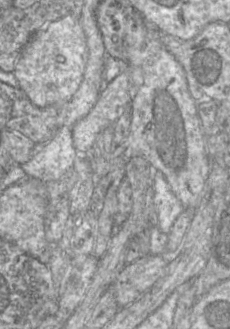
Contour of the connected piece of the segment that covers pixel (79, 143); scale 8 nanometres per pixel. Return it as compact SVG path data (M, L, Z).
M128 66L124 72L104 85L97 102L92 110L82 119L77 121L72 129L72 138L75 149L79 154L91 154L94 142L98 135L107 127L114 125L115 121L127 110L131 114L131 103L138 89L144 81L142 68Z

